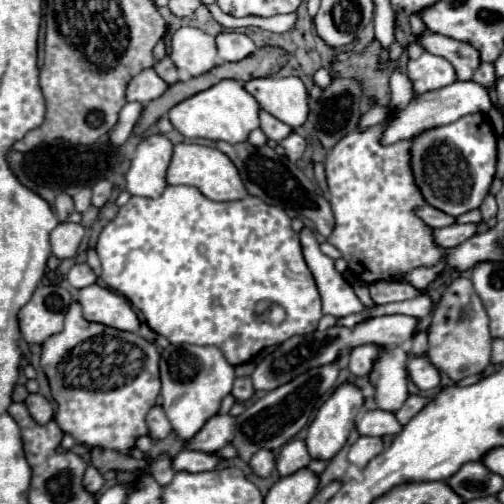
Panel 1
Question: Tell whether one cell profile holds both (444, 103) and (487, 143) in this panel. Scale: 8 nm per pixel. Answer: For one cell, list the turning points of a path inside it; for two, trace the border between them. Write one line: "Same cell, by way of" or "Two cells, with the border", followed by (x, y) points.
Two cells, with the border (414, 138), (416, 135), (433, 128), (452, 124), (463, 116), (476, 113), (488, 115)

